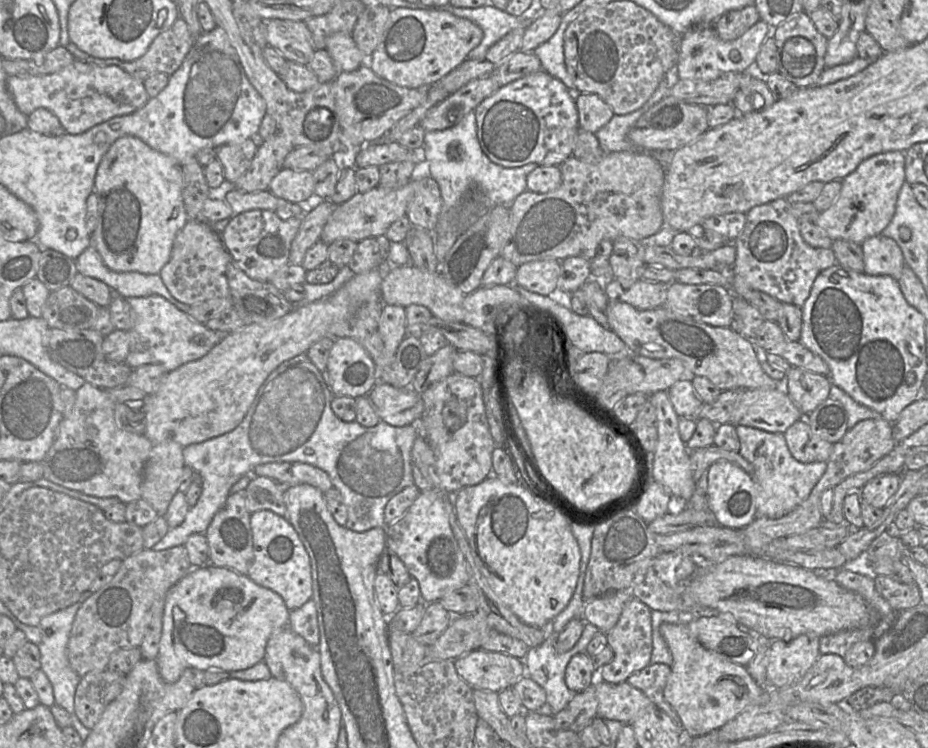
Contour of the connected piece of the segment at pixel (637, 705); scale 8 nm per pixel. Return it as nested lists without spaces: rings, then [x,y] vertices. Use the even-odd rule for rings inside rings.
[[[596,679],[592,687],[598,699],[597,716],[604,721],[633,723],[648,709],[657,708],[641,690],[627,682],[610,684]]]

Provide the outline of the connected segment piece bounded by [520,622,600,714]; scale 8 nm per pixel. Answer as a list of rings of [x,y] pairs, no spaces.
[[[585,622],[581,637],[571,650],[558,653],[555,648],[556,635],[550,635],[541,645],[529,648],[525,658],[520,659],[525,665],[525,676],[534,680],[545,690],[546,702],[554,714],[563,710],[576,694],[567,687],[565,682],[565,670],[569,661],[574,655],[585,653],[586,646],[599,632],[598,628]]]

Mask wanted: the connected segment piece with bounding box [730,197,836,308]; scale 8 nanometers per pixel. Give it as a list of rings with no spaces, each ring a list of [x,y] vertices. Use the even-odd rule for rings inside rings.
[[[787,198],[758,205],[746,213],[742,232],[731,242],[736,249],[730,276],[741,276],[747,284],[781,303],[802,307],[819,273],[836,263],[831,248],[814,248],[801,236],[798,220],[790,212]]]

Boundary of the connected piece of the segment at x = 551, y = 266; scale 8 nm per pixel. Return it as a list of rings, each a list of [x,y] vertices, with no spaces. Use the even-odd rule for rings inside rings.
[[[531,261],[517,267],[515,283],[531,292],[548,296],[558,287],[561,261]]]

